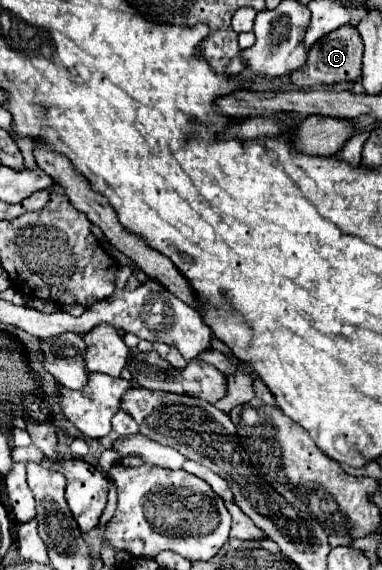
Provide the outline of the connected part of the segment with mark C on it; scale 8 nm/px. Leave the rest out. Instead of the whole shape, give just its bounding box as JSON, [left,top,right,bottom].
[290,24,364,88]

